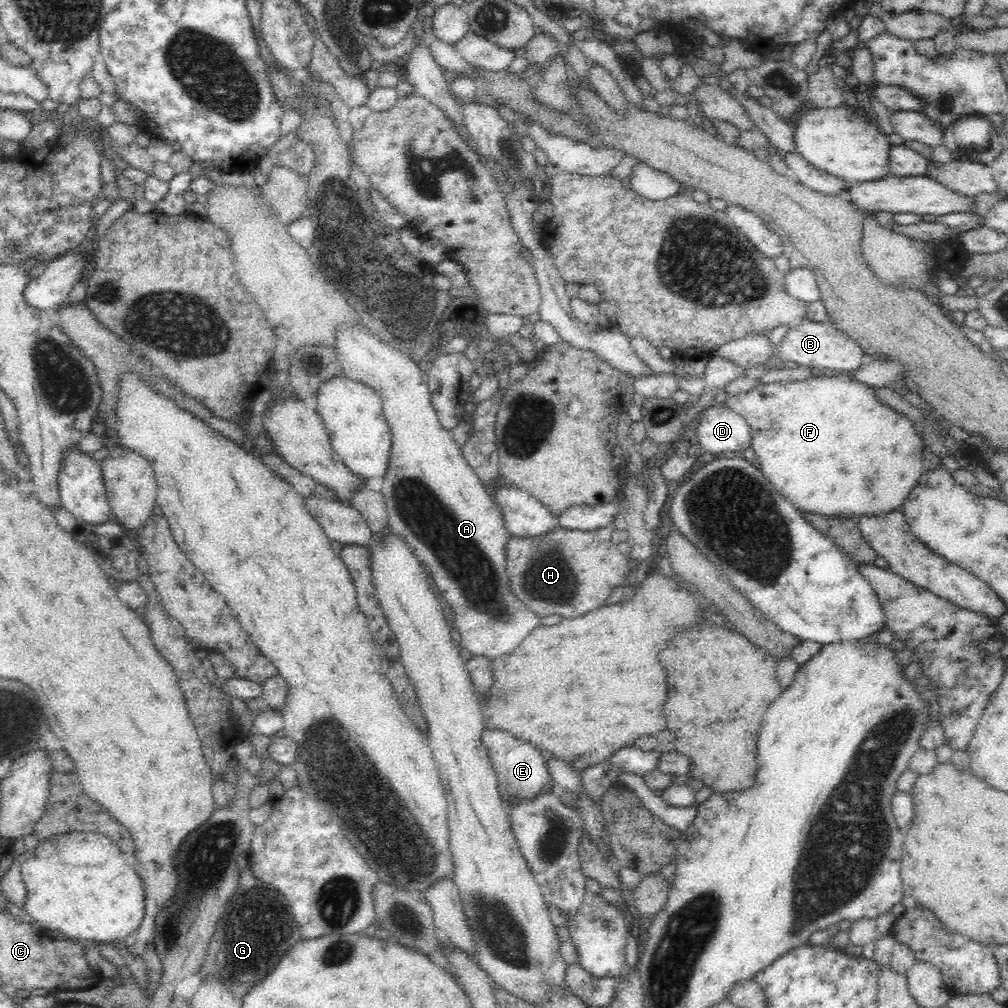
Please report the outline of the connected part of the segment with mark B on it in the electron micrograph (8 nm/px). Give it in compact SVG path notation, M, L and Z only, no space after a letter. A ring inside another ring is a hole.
M804 319L801 324L790 326L782 342L776 346L777 357L789 366L804 366L812 371L824 370L827 373L852 373L859 370L866 360L862 348L844 332L838 330L832 322L812 322Z

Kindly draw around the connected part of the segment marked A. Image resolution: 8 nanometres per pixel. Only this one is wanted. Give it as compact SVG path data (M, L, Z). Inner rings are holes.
M362 321L358 324L340 324L335 333L333 349L337 352L343 377L372 387L383 401L384 415L392 433L388 470L383 484L388 524L410 545L430 574L440 600L454 611L456 642L473 656L492 660L512 652L539 625L541 618L510 591L510 579L504 569L504 548L510 534L502 523L502 513L494 503L494 497L470 468L461 447L453 439L453 432L442 428L431 402L430 389L426 386L424 366L382 343Z

